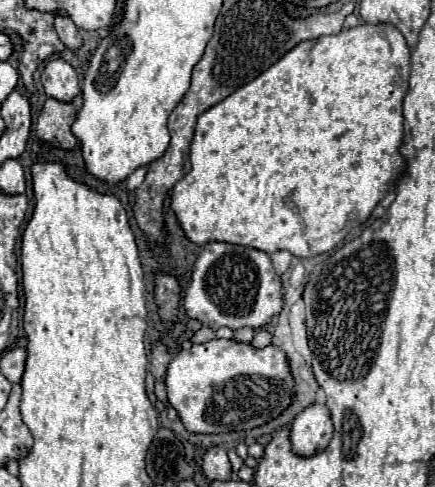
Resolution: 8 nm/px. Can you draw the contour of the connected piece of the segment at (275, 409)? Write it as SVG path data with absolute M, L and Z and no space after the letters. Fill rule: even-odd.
M215 338L205 344L195 344L189 350L181 350L175 356L167 366L165 388L167 388L167 402L179 412L179 418L189 432L197 434L231 432L231 430L251 430L279 416L291 402L293 376L289 374L285 354L271 344L265 346L263 350L255 350L249 344Z

